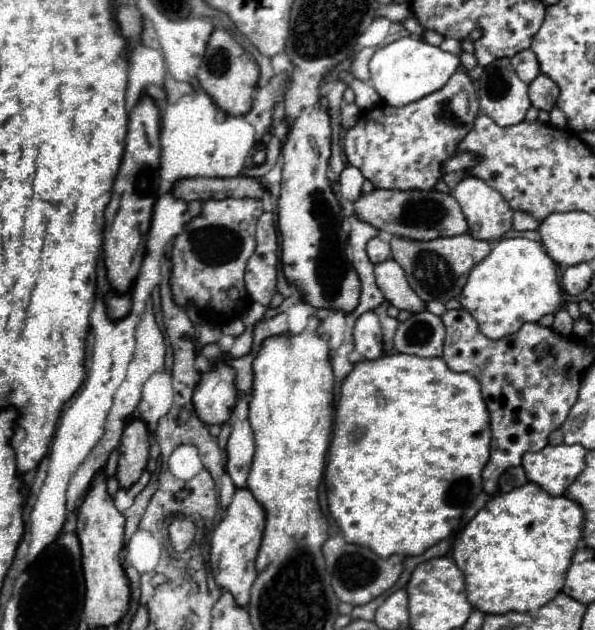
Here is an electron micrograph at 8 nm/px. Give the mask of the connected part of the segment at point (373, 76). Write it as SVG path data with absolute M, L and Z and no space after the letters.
M406 36L374 52L370 60L370 82L386 104L406 106L440 90L448 82L448 78L458 70L458 66L460 58L456 54L444 52L418 36Z

